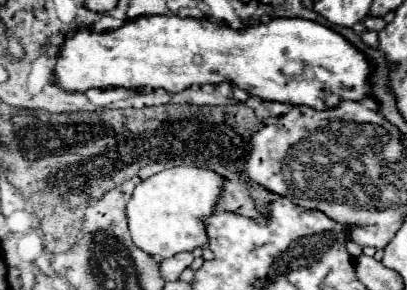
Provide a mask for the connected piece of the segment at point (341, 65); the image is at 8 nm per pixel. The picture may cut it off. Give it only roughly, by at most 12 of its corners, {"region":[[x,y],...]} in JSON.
{"region":[[141,16],[61,46],[69,92],[229,80],[333,110],[375,66],[303,18]]}

